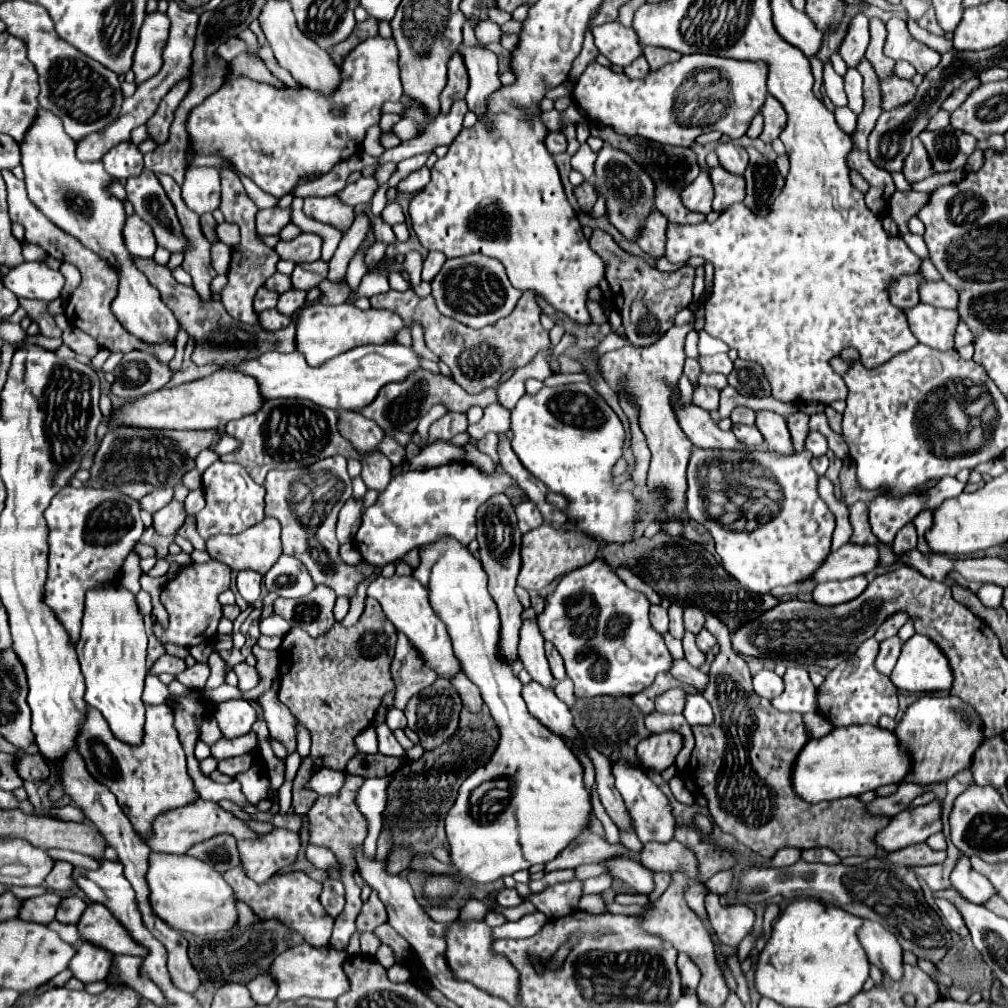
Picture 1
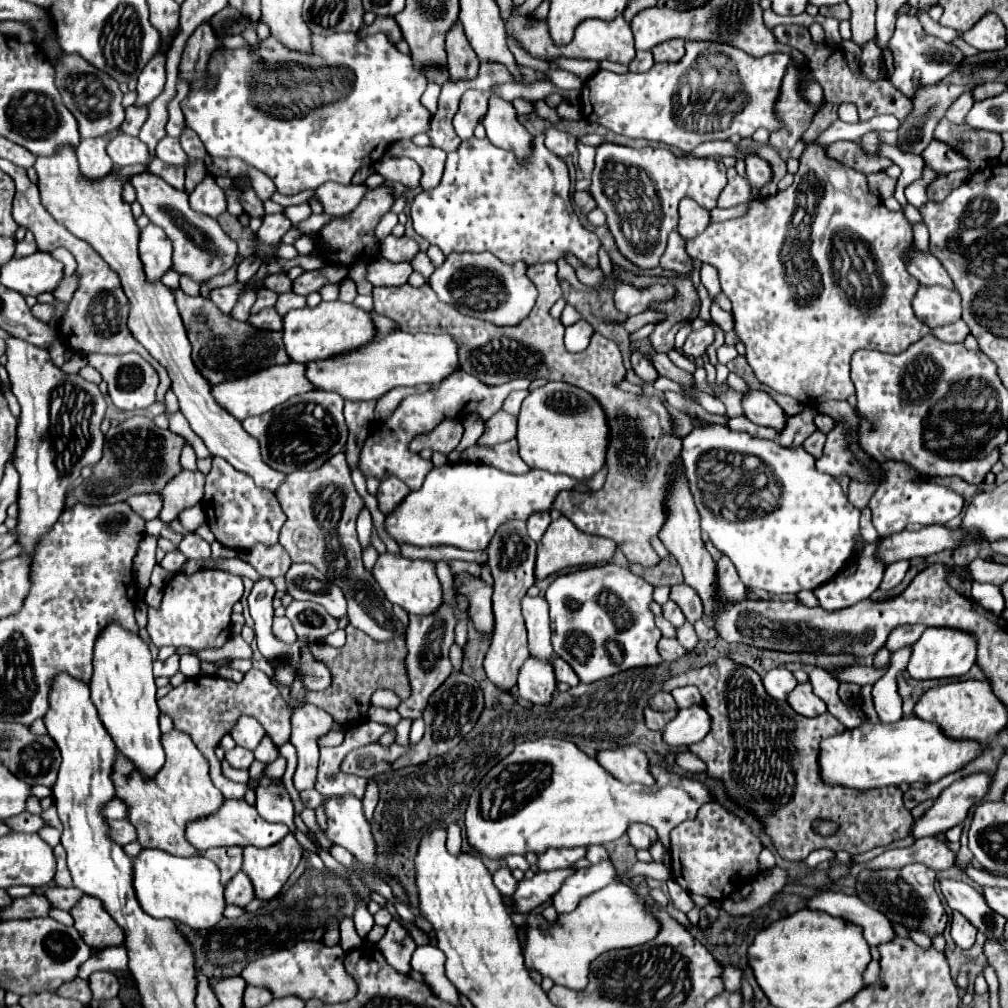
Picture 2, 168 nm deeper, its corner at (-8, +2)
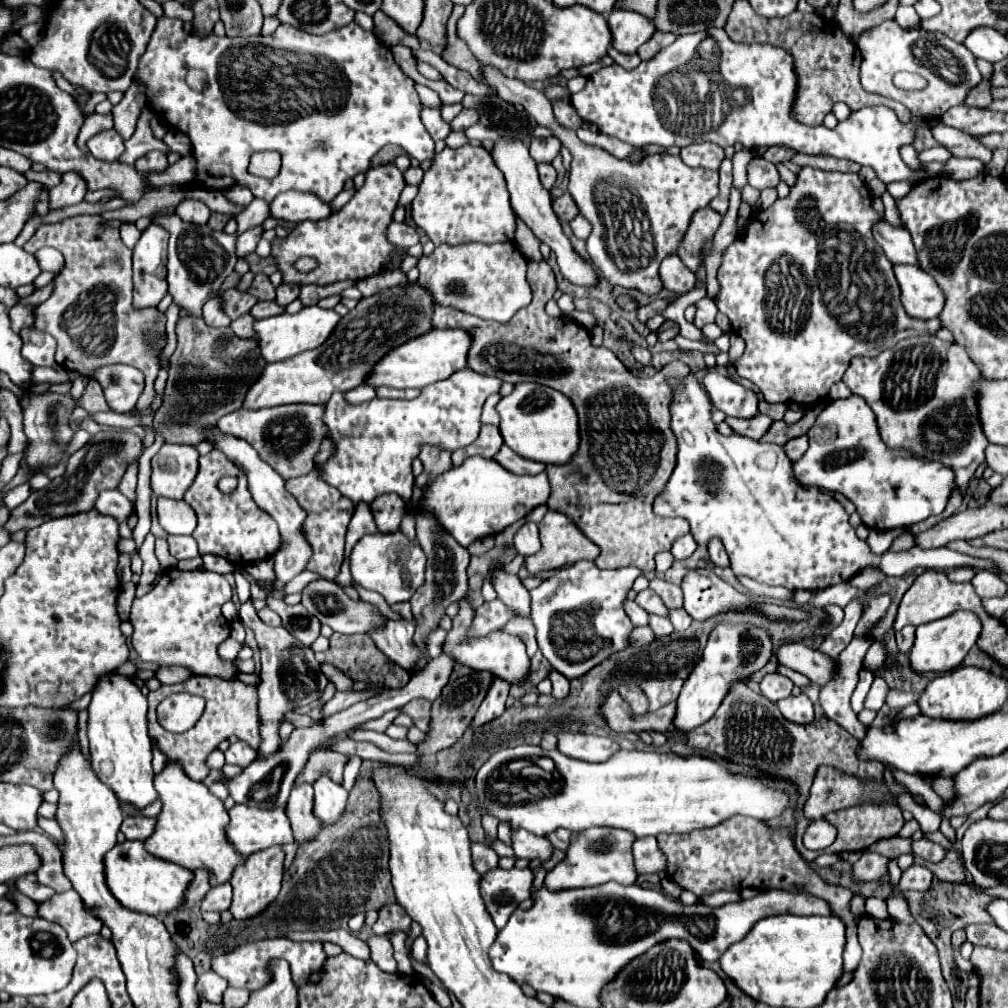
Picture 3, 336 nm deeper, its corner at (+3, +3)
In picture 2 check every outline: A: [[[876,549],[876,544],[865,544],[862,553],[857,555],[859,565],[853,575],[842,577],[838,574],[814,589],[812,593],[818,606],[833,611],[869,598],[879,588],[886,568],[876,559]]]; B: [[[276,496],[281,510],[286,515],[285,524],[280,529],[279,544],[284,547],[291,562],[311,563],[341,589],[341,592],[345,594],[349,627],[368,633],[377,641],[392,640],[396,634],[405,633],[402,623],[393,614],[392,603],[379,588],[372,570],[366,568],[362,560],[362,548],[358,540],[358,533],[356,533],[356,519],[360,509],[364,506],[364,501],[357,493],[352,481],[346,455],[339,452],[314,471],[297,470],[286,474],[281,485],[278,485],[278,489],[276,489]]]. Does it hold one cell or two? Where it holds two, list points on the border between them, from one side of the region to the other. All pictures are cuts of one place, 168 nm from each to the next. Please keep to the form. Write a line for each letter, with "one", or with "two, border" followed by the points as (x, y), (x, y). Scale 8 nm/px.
A: one
B: one

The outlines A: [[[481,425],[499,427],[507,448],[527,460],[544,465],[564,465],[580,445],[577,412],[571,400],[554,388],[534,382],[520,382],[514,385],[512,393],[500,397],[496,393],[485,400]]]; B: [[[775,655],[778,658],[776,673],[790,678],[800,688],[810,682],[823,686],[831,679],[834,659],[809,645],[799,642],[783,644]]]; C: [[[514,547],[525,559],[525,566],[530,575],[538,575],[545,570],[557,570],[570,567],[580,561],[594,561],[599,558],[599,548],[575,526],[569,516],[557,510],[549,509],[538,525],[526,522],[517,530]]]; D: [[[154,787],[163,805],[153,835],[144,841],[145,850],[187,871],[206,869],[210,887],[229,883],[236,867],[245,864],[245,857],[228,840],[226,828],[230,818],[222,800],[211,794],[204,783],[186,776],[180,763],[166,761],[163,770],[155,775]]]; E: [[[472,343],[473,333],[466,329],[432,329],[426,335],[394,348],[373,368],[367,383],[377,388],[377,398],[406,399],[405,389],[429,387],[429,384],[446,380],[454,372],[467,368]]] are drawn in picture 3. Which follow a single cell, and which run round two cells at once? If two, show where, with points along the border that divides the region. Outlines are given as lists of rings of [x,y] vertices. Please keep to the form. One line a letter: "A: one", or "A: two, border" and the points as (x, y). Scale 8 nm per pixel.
A: two, border (501, 397), (495, 404), (494, 409), (498, 414), (499, 426)
B: two, border (778, 665), (786, 665), (799, 671), (810, 681)
C: two, border (537, 525), (540, 547), (534, 553), (524, 558)
D: one
E: two, border (377, 388), (382, 385), (389, 385), (404, 390)

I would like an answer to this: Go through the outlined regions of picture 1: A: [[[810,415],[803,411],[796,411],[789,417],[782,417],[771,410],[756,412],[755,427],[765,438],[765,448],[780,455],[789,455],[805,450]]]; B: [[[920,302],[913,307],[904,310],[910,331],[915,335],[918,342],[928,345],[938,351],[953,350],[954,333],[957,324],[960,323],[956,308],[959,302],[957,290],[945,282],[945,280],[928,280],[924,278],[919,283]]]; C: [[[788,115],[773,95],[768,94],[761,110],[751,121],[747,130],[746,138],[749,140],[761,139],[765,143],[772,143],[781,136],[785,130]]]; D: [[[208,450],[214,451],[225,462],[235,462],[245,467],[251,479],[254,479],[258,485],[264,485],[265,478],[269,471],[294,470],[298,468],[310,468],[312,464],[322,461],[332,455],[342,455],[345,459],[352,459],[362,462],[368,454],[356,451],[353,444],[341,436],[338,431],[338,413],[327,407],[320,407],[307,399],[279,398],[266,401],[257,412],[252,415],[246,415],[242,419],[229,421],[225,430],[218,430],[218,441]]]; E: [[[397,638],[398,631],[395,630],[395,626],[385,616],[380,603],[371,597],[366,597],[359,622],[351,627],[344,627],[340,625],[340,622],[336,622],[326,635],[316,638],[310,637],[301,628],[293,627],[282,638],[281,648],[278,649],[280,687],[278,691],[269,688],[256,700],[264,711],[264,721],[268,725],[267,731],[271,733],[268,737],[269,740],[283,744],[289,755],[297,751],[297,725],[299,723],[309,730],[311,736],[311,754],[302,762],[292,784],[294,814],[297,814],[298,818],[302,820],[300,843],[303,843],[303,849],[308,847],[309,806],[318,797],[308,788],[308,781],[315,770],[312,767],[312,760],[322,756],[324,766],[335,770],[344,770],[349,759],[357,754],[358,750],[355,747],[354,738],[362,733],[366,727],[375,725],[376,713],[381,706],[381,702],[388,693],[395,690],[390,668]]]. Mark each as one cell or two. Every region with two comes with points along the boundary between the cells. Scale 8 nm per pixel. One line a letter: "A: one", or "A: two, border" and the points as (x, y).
A: two, border (786, 418), (786, 427), (790, 434), (790, 443), (794, 451)
B: two, border (919, 302), (925, 302), (934, 307), (955, 309)
C: two, border (760, 111), (763, 118), (763, 126), (758, 138)
D: two, border (225, 429), (237, 440), (239, 446), (235, 451), (225, 454), (221, 458)
E: two, border (277, 691), (277, 698), (300, 722)

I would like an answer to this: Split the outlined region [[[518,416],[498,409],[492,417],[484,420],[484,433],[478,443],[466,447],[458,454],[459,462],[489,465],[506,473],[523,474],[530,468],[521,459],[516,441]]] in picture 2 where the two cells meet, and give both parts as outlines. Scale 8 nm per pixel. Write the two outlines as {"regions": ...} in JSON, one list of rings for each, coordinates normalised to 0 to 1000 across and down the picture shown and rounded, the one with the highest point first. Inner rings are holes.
{"regions":[[[[494,406],[488,414],[480,417],[480,430],[475,434],[475,441],[488,442],[512,435],[514,413]]],[[[512,435],[488,442],[470,439],[454,450],[455,458],[485,461],[502,469],[519,470],[526,464],[517,455]]]]}

